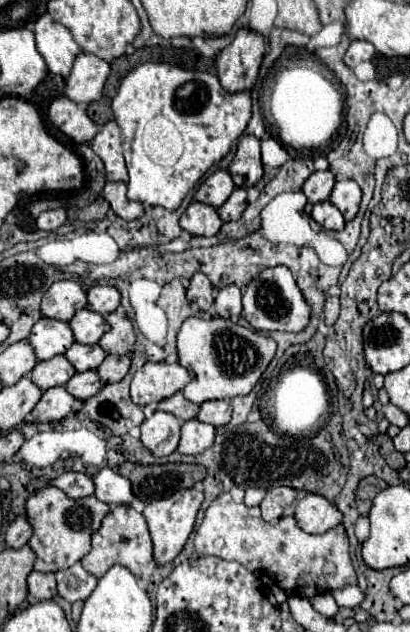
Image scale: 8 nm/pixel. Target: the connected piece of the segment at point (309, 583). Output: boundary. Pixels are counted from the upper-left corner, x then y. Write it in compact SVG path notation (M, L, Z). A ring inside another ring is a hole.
M229 493L219 495L207 507L203 523L199 525L199 529L195 533L195 549L197 549L199 555L211 555L211 557L219 557L219 559L225 559L225 561L237 561L251 571L263 571L273 581L277 581L277 585L287 595L313 597L313 595L323 593L323 591L333 591L333 589L357 583L355 569L353 569L351 559L349 559L349 541L347 541L343 525L337 525L335 529L329 529L323 535L303 533L297 527L293 517L285 517L285 519L279 519L277 525L269 525L261 519L259 507L245 507L243 503L235 503Z

